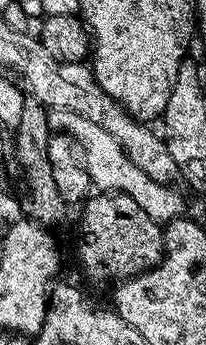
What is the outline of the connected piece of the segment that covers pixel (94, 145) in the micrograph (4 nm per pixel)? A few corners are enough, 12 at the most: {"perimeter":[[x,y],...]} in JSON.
{"perimeter":[[52,108],[52,132],[83,149],[96,190],[152,220],[180,218],[181,194],[147,177],[101,125]]}

